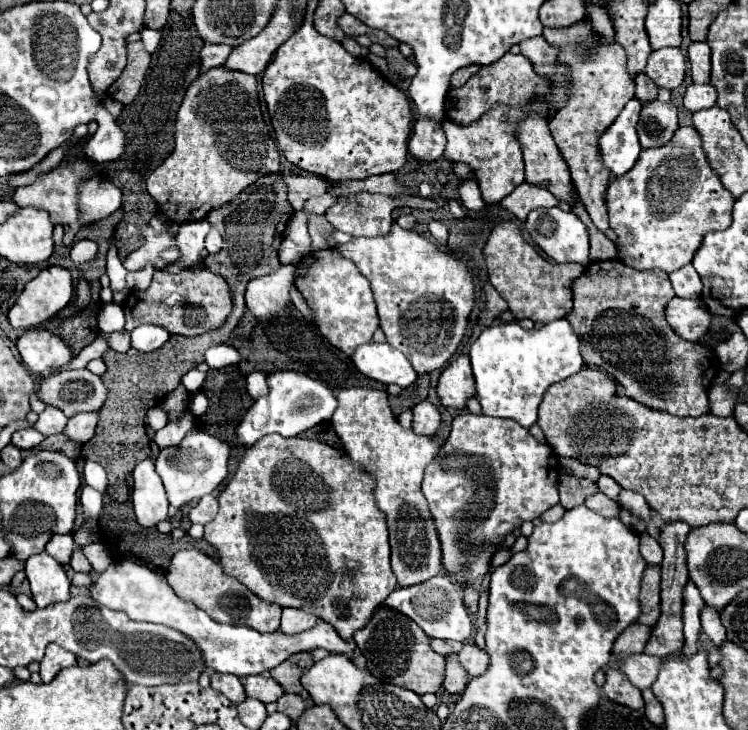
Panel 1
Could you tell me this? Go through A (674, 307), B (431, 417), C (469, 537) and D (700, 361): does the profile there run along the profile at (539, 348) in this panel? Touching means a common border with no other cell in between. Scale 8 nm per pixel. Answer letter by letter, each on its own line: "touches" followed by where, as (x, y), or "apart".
A: apart
B: apart
C: touches (506, 417)
D: touches (579, 340)

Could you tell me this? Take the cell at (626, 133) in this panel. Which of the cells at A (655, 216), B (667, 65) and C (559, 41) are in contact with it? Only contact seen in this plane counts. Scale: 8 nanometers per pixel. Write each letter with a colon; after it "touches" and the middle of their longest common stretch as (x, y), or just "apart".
A: touches (633, 164)
B: apart
C: touches (603, 131)

